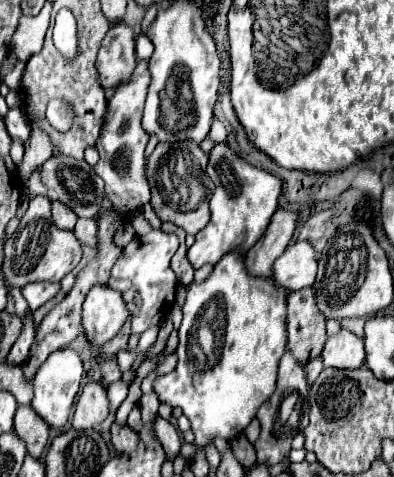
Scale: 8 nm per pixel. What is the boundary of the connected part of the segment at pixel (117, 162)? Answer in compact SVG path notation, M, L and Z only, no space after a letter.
M138 60L130 82L118 86L114 96L110 98L110 108L106 110L106 120L100 138L96 142L100 160L94 166L94 170L106 182L106 196L112 202L114 210L118 210L124 218L142 210L142 206L150 202L150 186L144 176L144 164L146 164L144 150L148 144L148 134L140 124L144 100L148 94L148 84L150 84L148 64L144 60Z

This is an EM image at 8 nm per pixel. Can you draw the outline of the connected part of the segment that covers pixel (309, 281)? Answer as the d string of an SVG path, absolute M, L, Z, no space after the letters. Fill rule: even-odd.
M296 242L274 262L274 284L286 292L312 286L316 278L316 254L312 244Z

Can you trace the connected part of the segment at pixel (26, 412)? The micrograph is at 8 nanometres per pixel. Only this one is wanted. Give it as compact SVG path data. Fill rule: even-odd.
M20 405L16 418L14 418L14 434L24 440L28 454L32 458L40 458L46 442L48 442L48 434L50 428L46 426L46 422L32 410L30 405Z

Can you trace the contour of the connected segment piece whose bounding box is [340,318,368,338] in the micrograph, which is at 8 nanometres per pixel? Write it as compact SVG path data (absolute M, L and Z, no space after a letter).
M350 318L350 320L340 320L340 324L346 328L346 330L350 330L350 332L354 332L356 336L364 336L364 322L366 322L368 318Z

